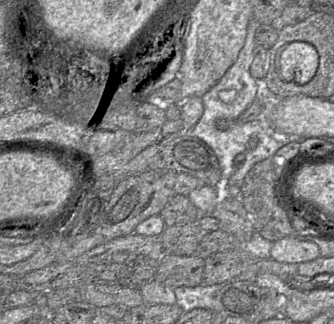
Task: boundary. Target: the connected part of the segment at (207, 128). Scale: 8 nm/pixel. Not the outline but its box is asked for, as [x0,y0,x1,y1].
[190,18,284,197]

